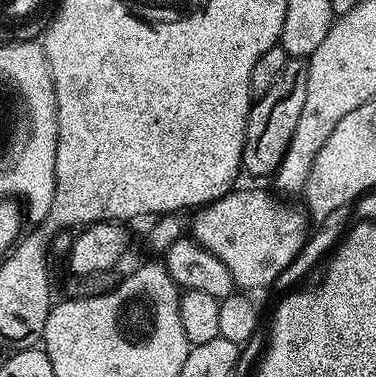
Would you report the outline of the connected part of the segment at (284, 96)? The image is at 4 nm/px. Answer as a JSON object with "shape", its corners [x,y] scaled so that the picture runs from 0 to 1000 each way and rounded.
{"shape":[[[766,156],[755,188],[737,202],[734,220],[705,244],[705,255],[676,268],[654,324],[654,379],[646,385],[646,438],[652,462],[668,467],[729,464],[763,401],[769,371],[790,334],[801,289],[811,281],[819,231],[819,175],[814,156]]]}

